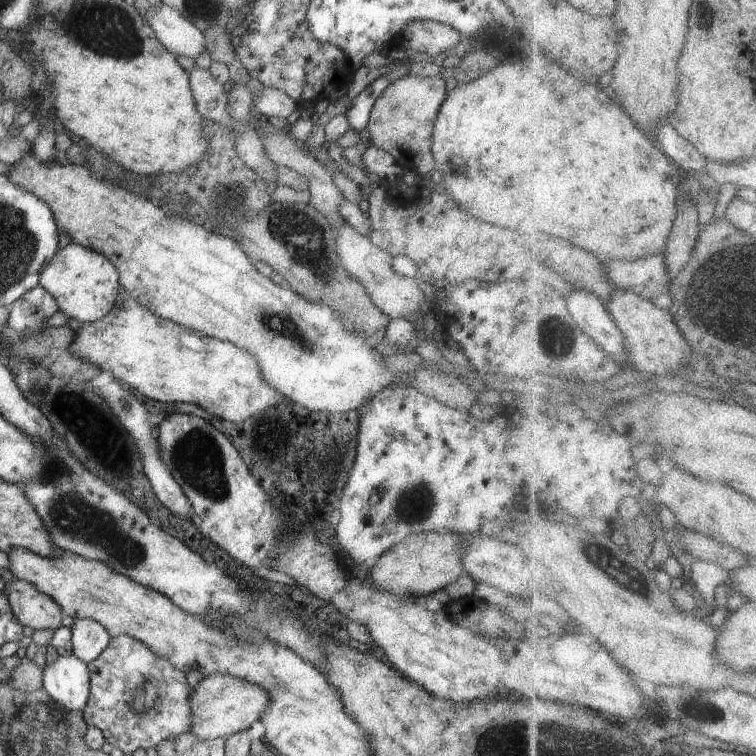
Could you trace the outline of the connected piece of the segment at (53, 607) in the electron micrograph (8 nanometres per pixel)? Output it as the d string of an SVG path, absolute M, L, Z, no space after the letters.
M18 579L6 583L6 600L23 627L30 626L33 630L60 628L64 618L62 608L50 596L38 592L32 584Z

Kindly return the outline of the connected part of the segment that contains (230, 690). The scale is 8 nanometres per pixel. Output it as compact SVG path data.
M211 674L192 687L190 692L190 708L192 708L192 724L190 734L198 740L214 740L226 738L233 733L246 731L256 720L260 721L262 712L270 706L270 694L252 684L248 680L238 680L227 674Z

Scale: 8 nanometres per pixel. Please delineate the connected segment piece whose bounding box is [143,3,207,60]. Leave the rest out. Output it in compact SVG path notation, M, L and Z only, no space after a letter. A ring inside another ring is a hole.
M162 3L160 8L150 8L143 19L174 58L186 56L196 60L206 54L206 38L203 32L190 20L186 20L181 12Z

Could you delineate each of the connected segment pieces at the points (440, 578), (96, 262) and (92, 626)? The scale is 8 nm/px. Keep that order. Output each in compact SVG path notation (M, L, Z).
M428 531L410 534L400 544L394 544L392 548L388 548L379 557L378 561L373 564L372 581L378 585L378 588L391 592L396 596L401 597L408 593L410 596L425 599L426 596L444 589L448 584L452 584L452 582L458 580L461 576L466 575L464 568L462 568L462 560L460 560L460 555L458 554L460 546L462 546L462 540L458 540L458 536L454 533Z
M69 243L65 248L58 249L50 264L40 272L39 285L54 297L61 312L82 324L106 316L122 291L118 270L108 257L76 243Z
M78 619L71 627L73 655L88 664L110 644L111 636L103 626L90 619Z

